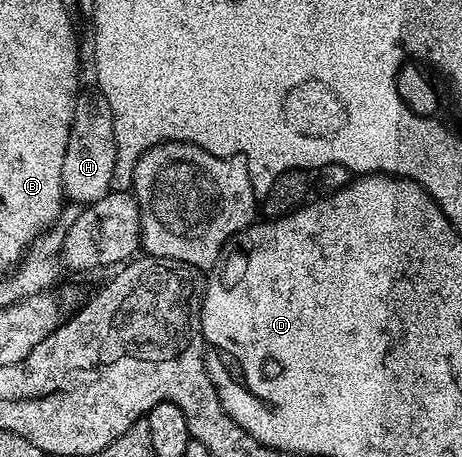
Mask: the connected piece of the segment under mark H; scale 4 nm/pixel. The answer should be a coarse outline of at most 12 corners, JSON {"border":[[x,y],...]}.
{"border":[[79,91],[62,190],[78,206],[112,190],[112,106]]}

